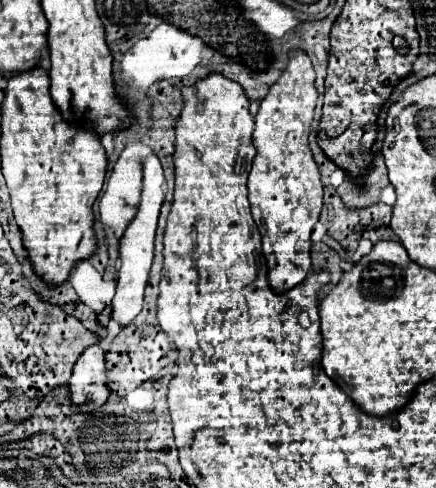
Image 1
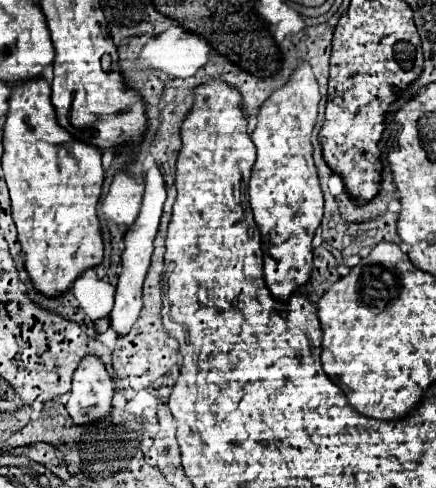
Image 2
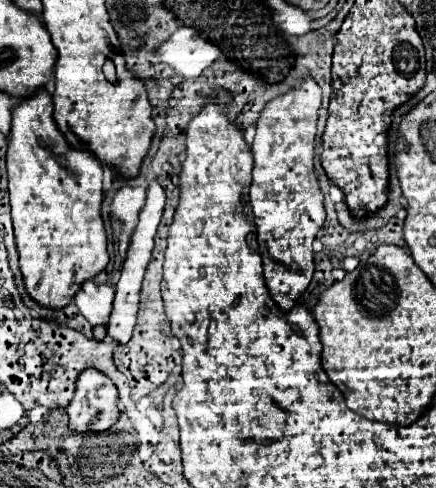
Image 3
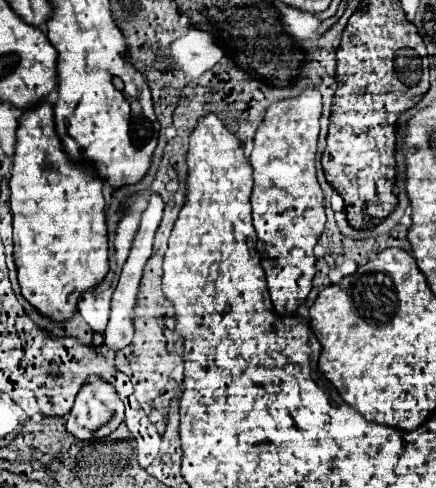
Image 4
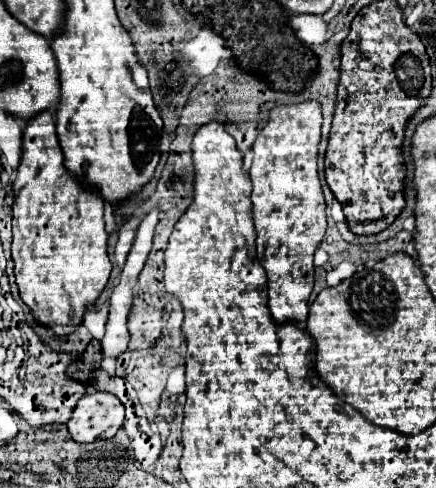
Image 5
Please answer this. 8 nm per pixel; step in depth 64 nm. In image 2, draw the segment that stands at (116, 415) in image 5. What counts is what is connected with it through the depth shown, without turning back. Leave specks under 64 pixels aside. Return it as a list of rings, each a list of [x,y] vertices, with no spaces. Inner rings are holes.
[[[84,356],[74,372],[70,398],[66,402],[66,410],[70,412],[72,420],[76,424],[90,424],[102,420],[110,414],[112,396],[114,384],[100,356]]]

